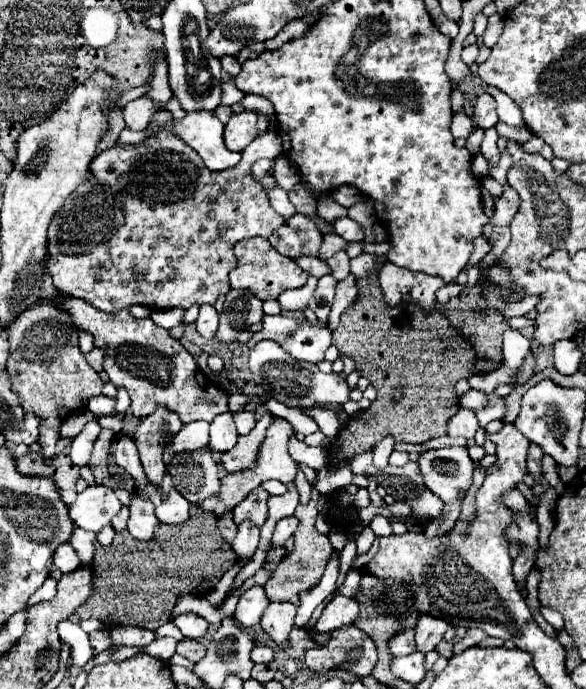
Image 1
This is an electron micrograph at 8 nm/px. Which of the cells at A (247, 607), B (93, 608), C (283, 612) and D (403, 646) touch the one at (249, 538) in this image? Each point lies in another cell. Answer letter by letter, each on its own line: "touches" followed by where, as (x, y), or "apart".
A: apart
B: touches (233, 553)
C: apart
D: apart

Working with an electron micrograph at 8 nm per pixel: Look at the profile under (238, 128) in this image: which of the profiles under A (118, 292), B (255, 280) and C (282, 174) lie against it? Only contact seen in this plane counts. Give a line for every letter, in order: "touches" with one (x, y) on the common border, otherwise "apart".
A: touches (249, 144)
B: apart
C: apart

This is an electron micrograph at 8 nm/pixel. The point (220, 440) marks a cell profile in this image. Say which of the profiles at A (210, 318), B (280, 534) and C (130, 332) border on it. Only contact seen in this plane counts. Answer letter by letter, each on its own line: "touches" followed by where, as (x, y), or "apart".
A: apart
B: apart
C: touches (219, 414)

